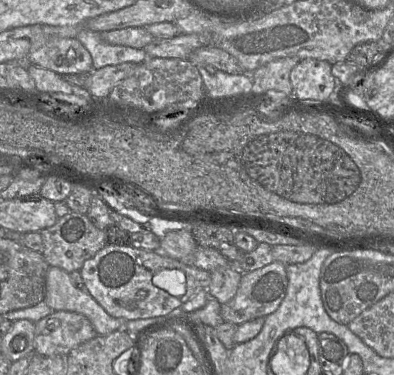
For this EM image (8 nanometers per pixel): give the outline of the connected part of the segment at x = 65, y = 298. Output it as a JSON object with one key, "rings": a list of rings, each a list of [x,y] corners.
{"rings":[[[49,268],[44,301],[54,311],[82,314],[91,322],[99,336],[126,331],[126,319],[110,316],[88,292],[78,289],[73,284],[70,274],[61,268]]]}

